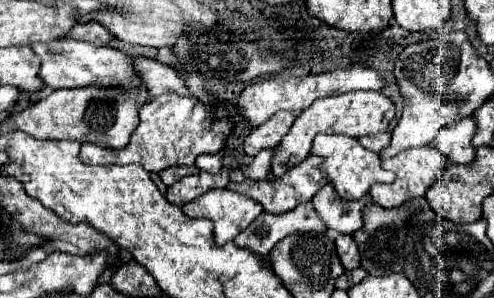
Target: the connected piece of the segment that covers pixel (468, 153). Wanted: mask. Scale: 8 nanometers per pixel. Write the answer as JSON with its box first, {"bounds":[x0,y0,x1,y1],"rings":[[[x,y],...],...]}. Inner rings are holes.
{"bounds":[431,117,477,165],"rings":[[[465,117],[457,123],[445,125],[439,135],[431,141],[431,147],[435,147],[445,159],[453,163],[467,165],[475,159],[475,147],[471,143],[473,135],[477,133],[477,123],[473,123],[473,117]]]}

